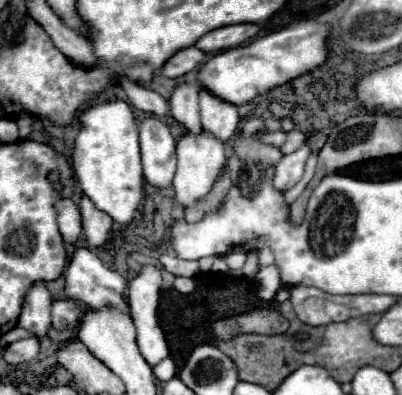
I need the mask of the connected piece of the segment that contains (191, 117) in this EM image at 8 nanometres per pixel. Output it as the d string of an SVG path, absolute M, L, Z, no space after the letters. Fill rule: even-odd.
M179 82L173 88L169 98L171 116L181 122L189 132L201 132L199 120L199 84L197 82Z

